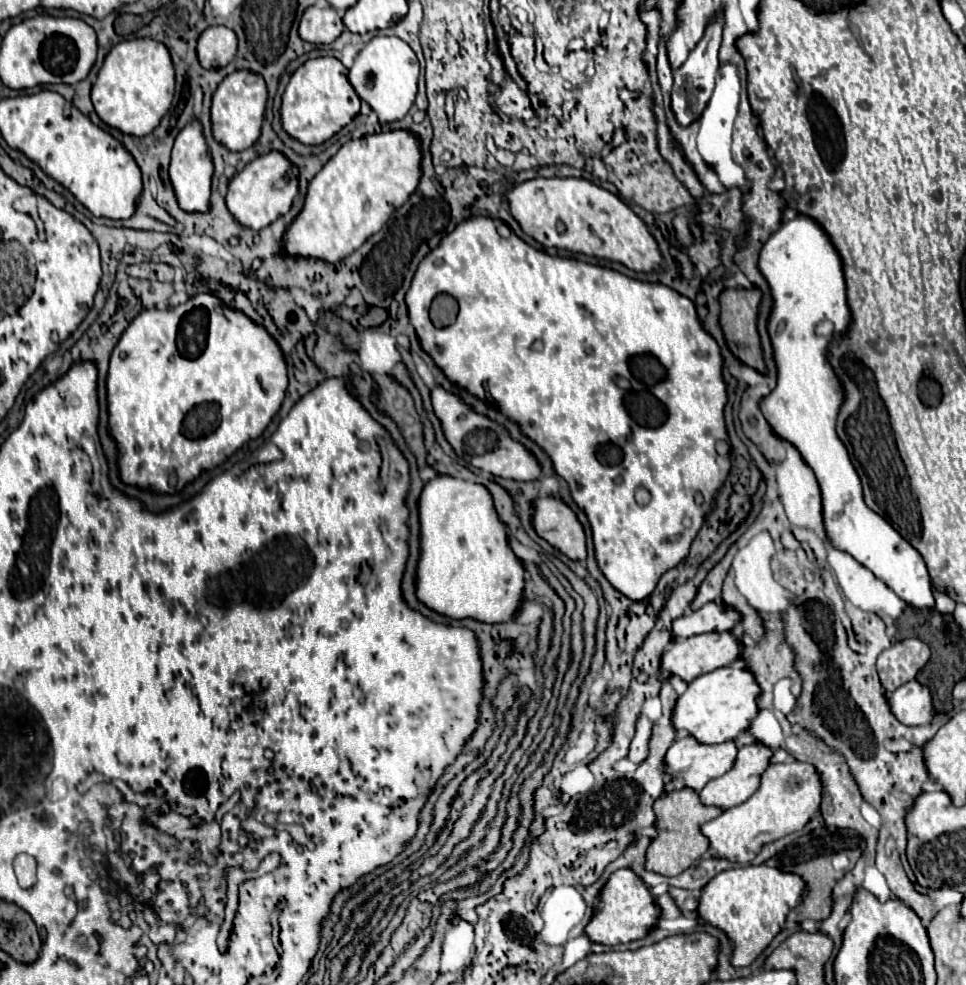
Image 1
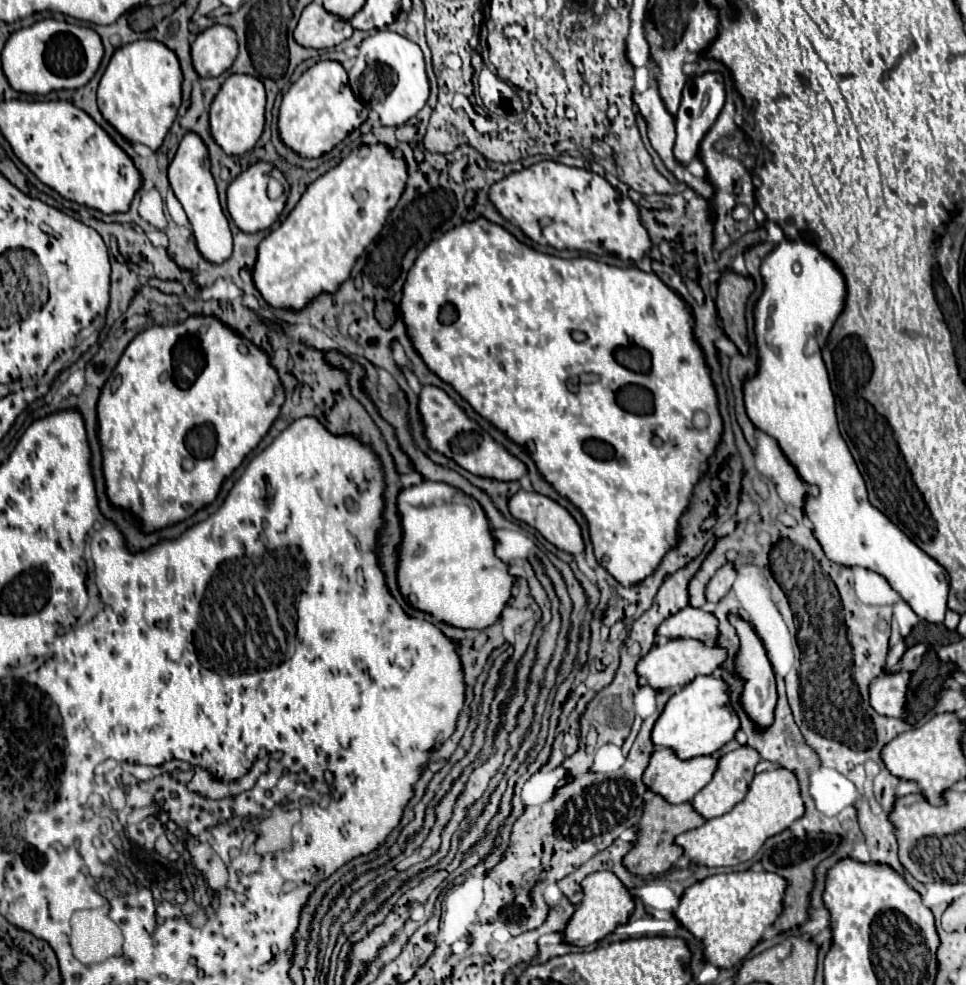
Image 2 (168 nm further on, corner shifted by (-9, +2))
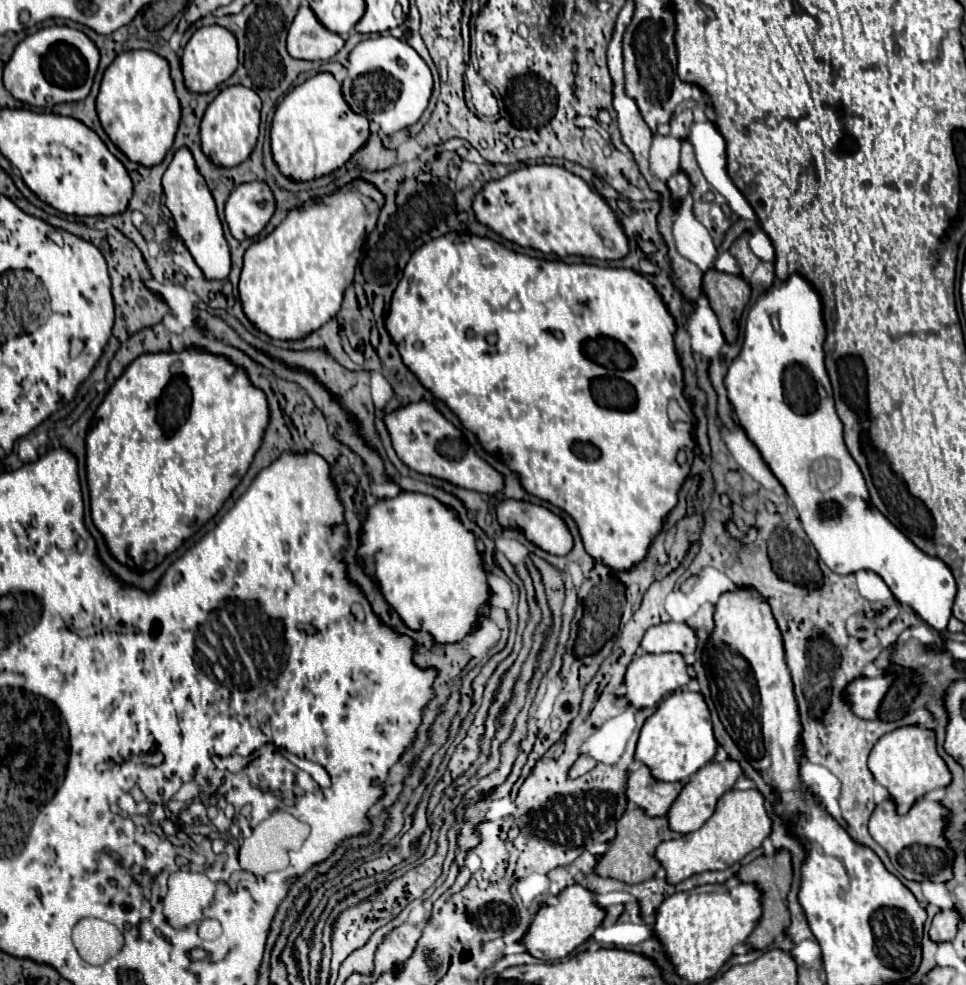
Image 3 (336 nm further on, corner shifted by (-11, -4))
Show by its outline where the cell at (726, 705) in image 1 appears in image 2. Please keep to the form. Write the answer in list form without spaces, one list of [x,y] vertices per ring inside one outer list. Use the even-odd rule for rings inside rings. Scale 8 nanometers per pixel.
[[[698,676],[680,692],[670,696],[652,728],[650,740],[656,746],[670,748],[680,760],[692,760],[696,756],[708,756],[720,750],[726,742],[734,738],[738,728],[740,722],[728,704],[726,684],[720,678]]]

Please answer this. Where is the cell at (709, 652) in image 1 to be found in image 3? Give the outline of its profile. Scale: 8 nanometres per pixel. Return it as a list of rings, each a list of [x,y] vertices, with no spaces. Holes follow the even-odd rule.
[[[680,652],[638,654],[626,670],[626,678],[624,678],[626,696],[634,708],[658,706],[666,696],[670,696],[674,690],[686,686],[692,680],[688,670],[690,670],[690,664],[684,660],[684,656]]]

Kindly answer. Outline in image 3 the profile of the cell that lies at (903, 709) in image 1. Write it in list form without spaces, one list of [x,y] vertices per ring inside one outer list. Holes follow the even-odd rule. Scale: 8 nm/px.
[[[884,674],[880,678],[856,678],[848,684],[848,700],[852,702],[852,710],[864,720],[878,720],[880,704],[890,690],[896,674]]]

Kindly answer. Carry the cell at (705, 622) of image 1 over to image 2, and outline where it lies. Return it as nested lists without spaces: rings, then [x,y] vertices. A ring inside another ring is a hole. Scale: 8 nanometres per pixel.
[[[686,606],[682,608],[682,612],[676,612],[670,618],[666,618],[658,626],[656,634],[668,640],[694,638],[702,640],[704,644],[714,644],[718,638],[718,620],[710,612]]]

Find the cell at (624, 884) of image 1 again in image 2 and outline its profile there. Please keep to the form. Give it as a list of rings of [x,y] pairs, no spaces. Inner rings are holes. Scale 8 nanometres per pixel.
[[[612,872],[588,874],[582,880],[580,888],[582,888],[582,900],[576,904],[576,910],[574,910],[572,918],[568,920],[562,936],[564,936],[566,944],[584,948],[588,944],[594,944],[594,942],[602,940],[604,936],[614,932],[616,926],[624,924],[628,920],[632,908],[634,908],[634,900],[630,896],[630,890]]]

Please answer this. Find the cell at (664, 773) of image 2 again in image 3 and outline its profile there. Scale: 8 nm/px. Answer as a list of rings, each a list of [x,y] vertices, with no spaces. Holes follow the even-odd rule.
[[[642,762],[630,764],[628,800],[636,802],[650,816],[664,816],[682,792],[684,782],[662,782],[652,776],[652,770]]]

